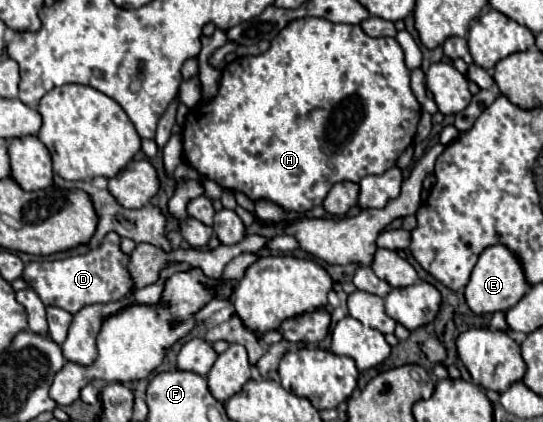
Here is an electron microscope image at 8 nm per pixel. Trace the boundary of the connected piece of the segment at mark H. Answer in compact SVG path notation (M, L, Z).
M296 19L292 21L270 45L266 53L254 55L254 57L238 57L232 63L228 63L222 69L218 93L208 99L196 103L184 121L184 131L182 131L182 143L184 143L184 159L190 167L194 167L200 175L206 179L216 181L222 189L228 191L240 191L248 199L258 201L258 199L268 199L282 207L284 211L294 211L294 213L306 213L312 211L314 207L322 205L322 185L332 187L334 183L340 181L354 181L358 183L366 175L382 175L390 167L396 165L398 157L404 153L404 149L412 143L416 135L416 127L420 121L420 103L416 101L412 89L410 89L410 71L404 65L404 53L402 47L398 45L396 39L392 37L368 37L360 25L342 25L342 23L330 23L326 19Z

